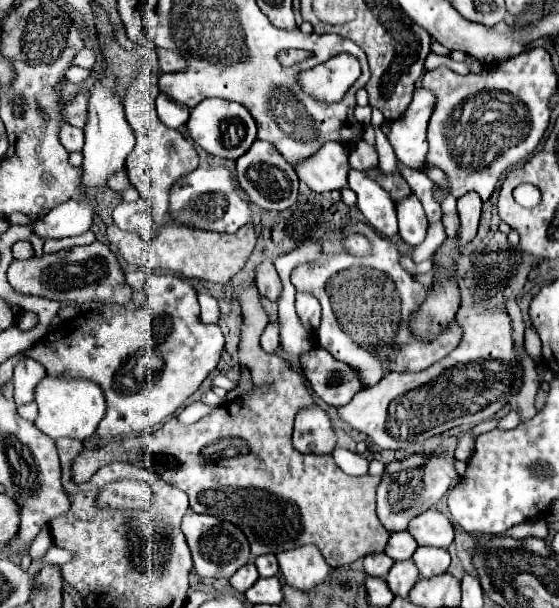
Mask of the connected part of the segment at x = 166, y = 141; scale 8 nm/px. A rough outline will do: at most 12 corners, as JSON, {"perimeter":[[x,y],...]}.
{"perimeter":[[138,65],[123,106],[137,137],[131,185],[167,219],[169,191],[199,155],[155,111],[157,75]]}

